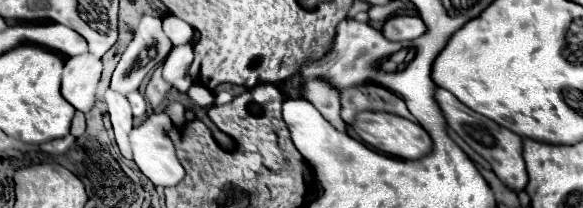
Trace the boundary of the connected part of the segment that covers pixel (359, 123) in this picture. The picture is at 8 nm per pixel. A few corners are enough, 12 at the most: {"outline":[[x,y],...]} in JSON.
{"outline":[[358,113],[354,131],[372,149],[422,159],[430,135],[390,113]]}

